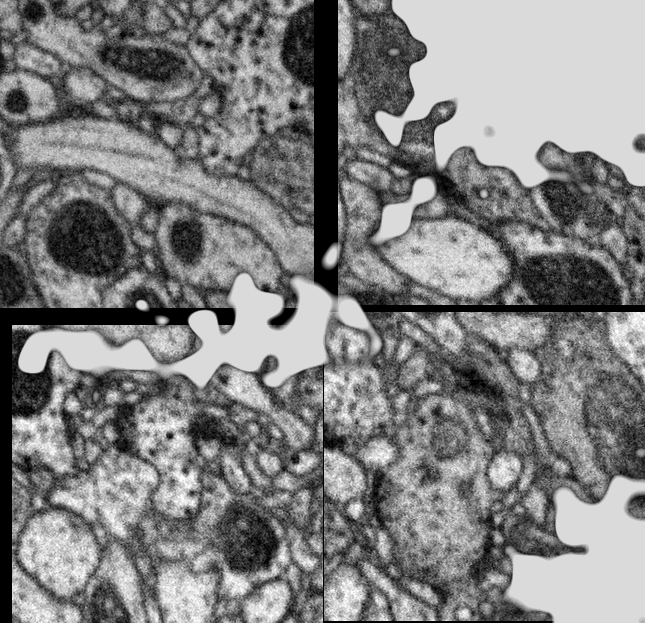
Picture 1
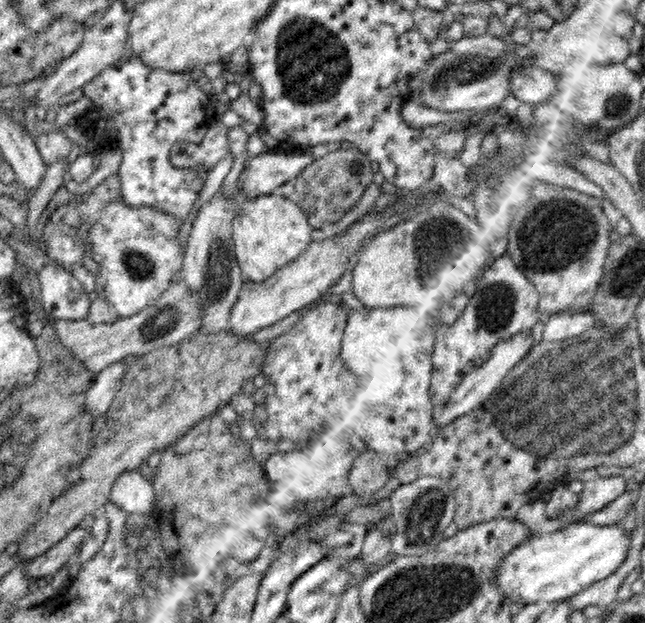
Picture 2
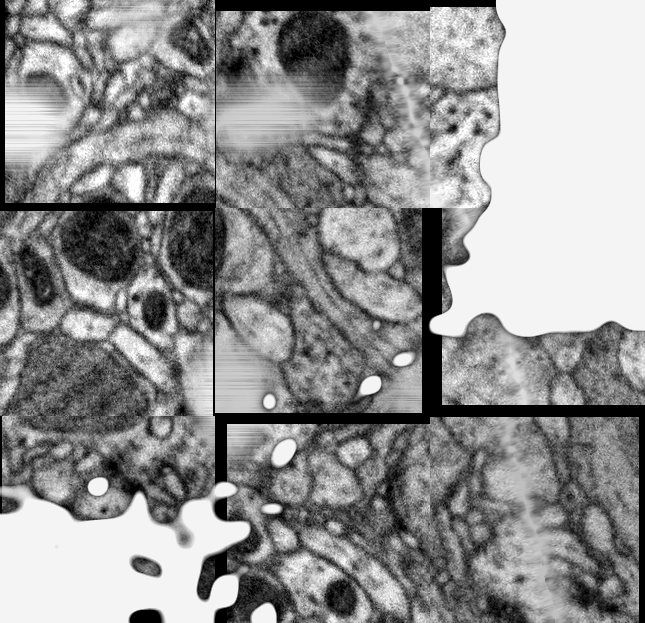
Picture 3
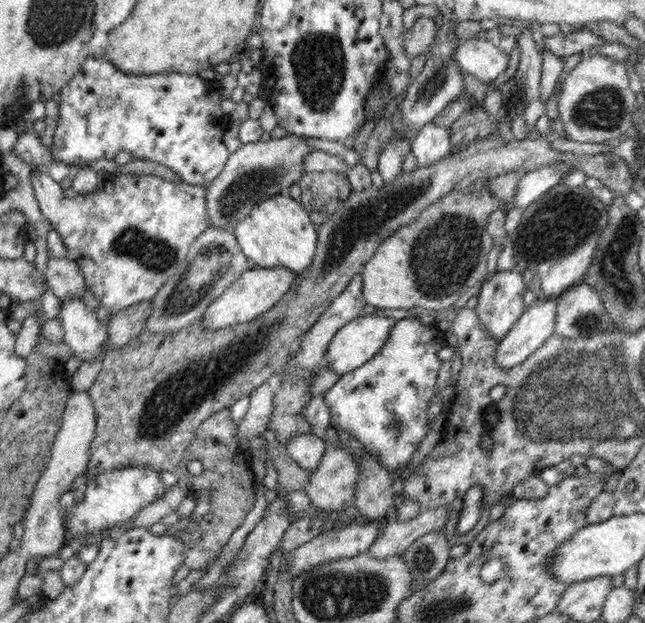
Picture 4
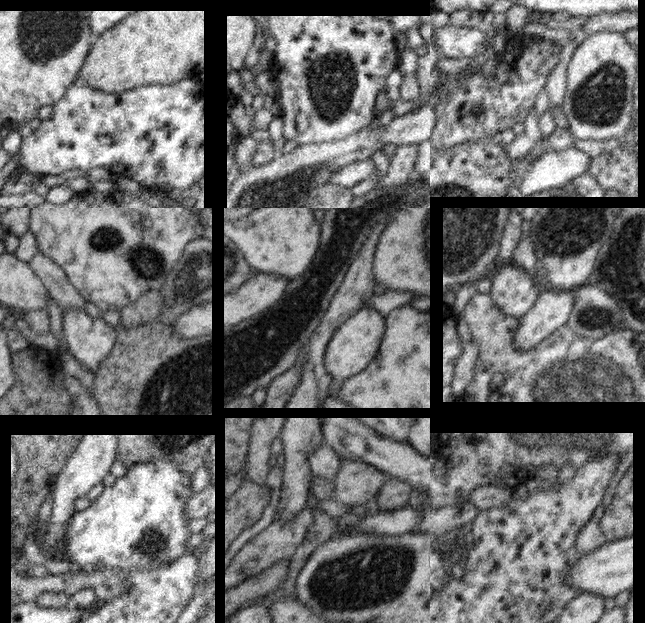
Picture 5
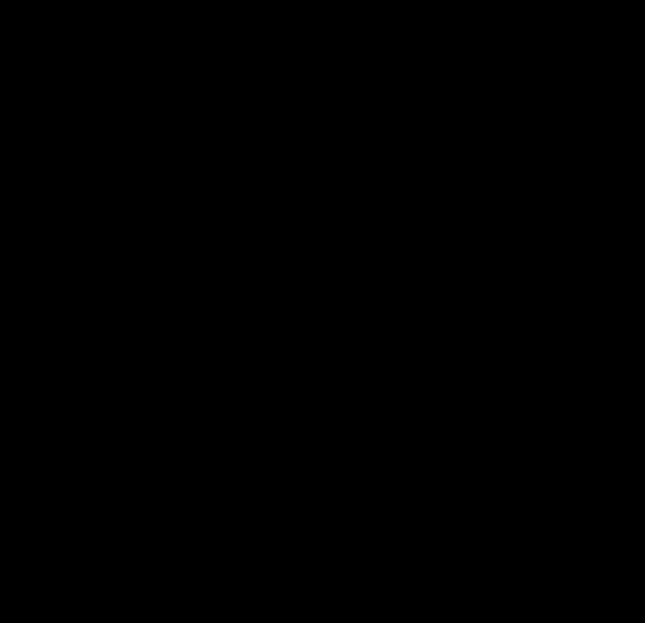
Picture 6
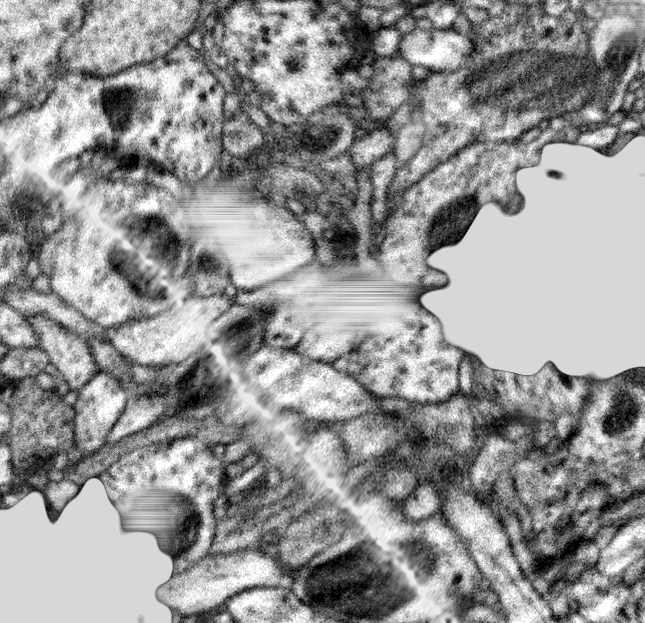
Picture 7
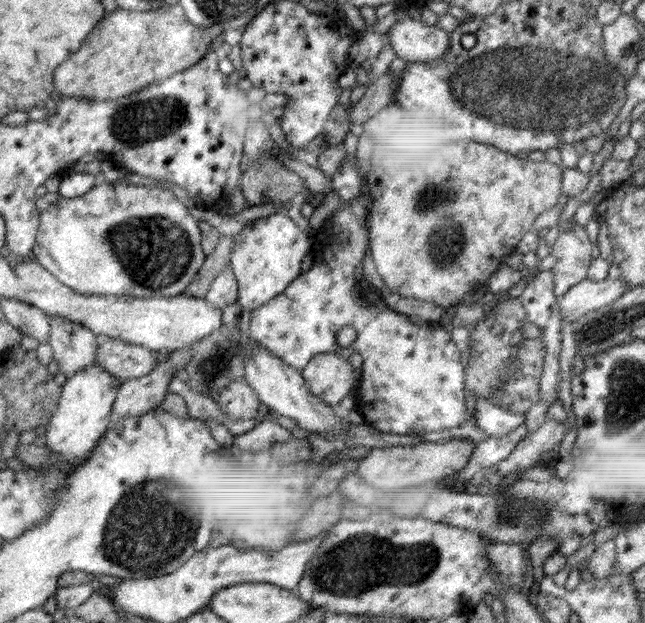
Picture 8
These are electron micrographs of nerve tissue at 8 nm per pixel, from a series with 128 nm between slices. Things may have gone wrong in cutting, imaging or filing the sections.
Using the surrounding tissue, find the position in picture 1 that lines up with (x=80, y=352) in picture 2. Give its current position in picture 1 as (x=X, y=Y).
(x=560, y=343)

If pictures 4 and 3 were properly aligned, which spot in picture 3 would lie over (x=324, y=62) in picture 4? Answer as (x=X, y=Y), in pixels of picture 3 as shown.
(x=304, y=50)

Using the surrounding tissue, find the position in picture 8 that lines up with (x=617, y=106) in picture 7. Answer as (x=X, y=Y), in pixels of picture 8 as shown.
(x=624, y=124)

